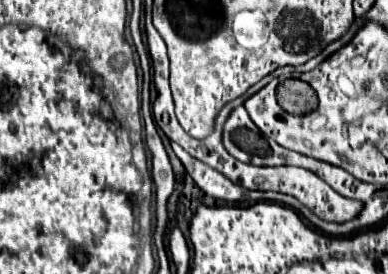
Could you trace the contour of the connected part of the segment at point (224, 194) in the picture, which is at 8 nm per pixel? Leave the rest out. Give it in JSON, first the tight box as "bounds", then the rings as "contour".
{"bounds":[171,143,309,217],"contour":[[[171,143],[175,155],[181,159],[185,171],[193,177],[193,181],[205,191],[205,195],[213,197],[213,199],[221,199],[221,201],[229,201],[229,203],[257,203],[257,201],[277,201],[283,205],[293,207],[301,217],[309,215],[309,211],[293,197],[281,195],[281,193],[269,193],[269,191],[247,191],[245,187],[233,183],[231,179],[227,179],[223,173],[215,171],[209,165],[203,165],[201,161],[197,161],[195,157],[191,157],[183,147],[179,147],[177,143]]]}

